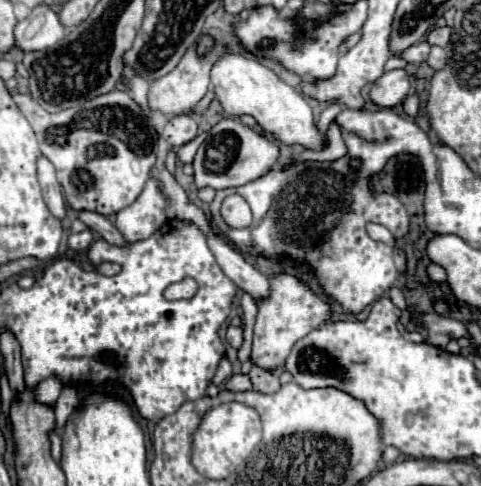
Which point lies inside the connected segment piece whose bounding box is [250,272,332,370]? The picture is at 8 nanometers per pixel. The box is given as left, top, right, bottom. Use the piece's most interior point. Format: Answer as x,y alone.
292,310

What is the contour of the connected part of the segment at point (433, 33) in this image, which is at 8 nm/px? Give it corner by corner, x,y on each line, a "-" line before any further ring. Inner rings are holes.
448,26
446,28
432,28
428,32
426,40
428,40
428,44
436,44
436,46
442,46
444,48
450,42
450,34
452,34
452,30

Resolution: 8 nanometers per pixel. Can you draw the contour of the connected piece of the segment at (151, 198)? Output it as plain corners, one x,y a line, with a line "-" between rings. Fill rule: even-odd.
148,180
136,202
116,214
116,228
122,230
122,236
128,242
144,240
166,222
164,208
166,198
160,192
160,184
156,180

